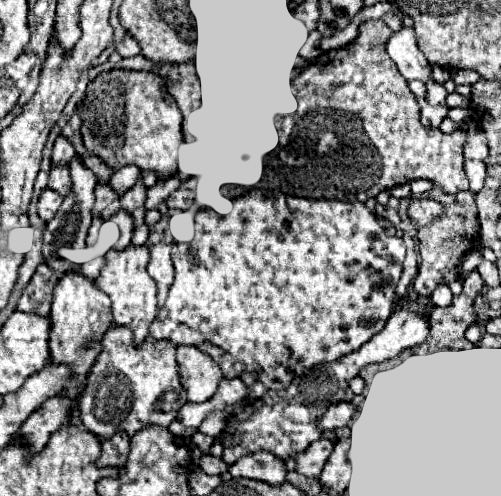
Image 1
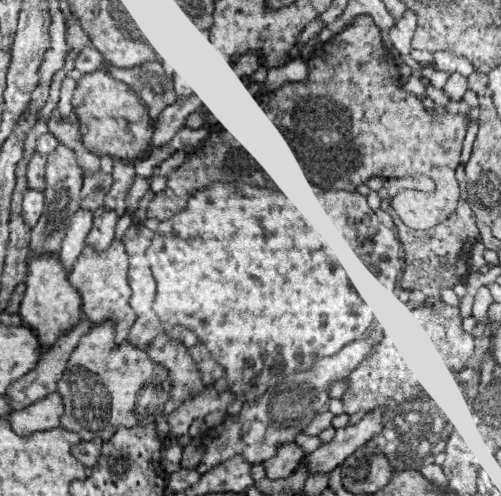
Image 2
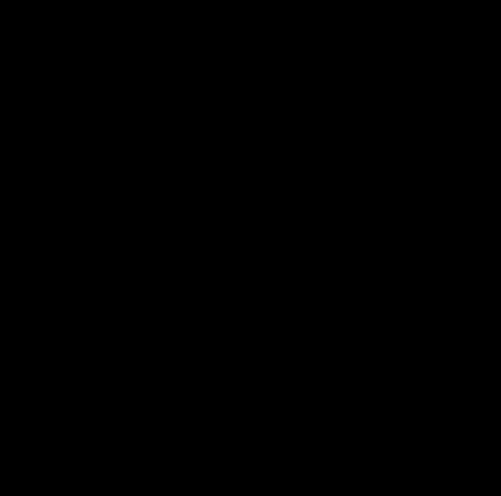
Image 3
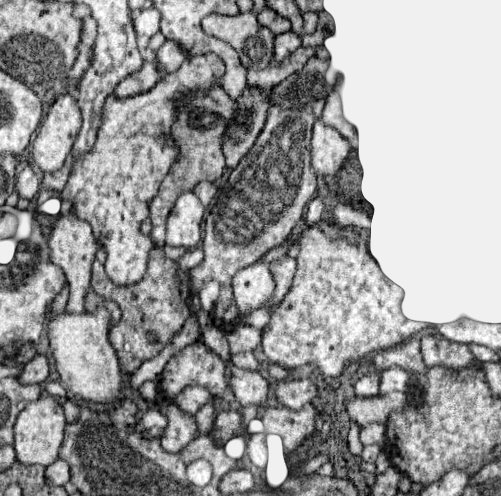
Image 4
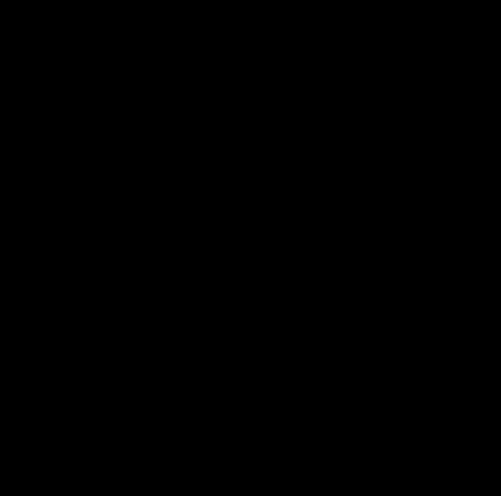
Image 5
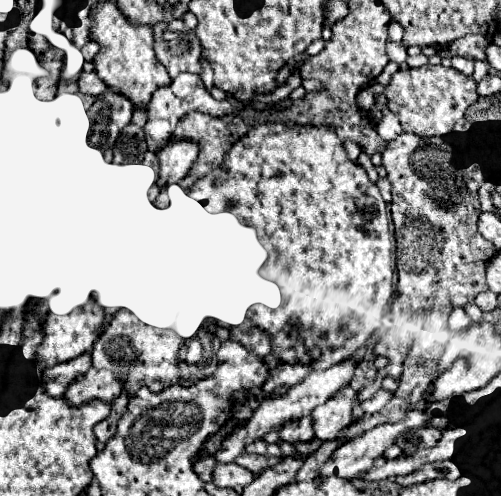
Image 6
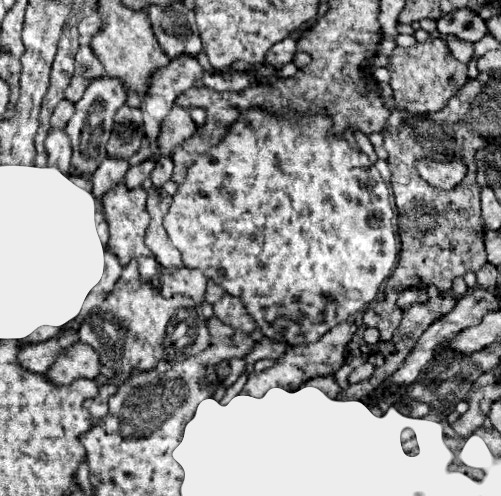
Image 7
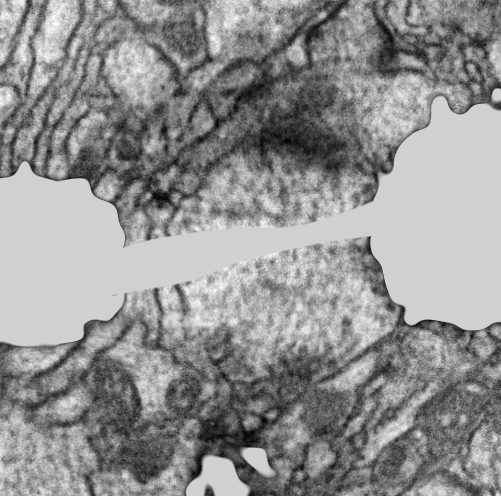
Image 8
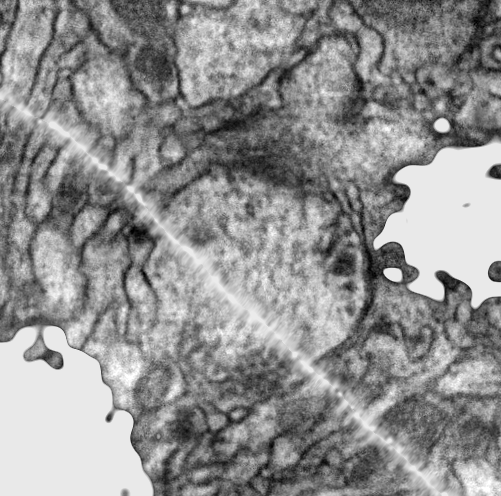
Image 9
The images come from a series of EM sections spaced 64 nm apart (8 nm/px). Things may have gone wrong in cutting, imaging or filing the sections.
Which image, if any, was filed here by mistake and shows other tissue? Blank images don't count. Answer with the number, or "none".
4

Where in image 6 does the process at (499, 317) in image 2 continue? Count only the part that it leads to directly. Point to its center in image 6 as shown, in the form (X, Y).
(488, 301)

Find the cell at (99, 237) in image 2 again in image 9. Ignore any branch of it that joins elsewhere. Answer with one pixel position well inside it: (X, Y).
(116, 220)

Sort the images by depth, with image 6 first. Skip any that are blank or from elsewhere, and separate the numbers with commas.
6, 7, 9, 8, 2, 1

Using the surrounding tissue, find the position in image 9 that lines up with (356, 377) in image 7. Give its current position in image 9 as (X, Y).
(330, 430)

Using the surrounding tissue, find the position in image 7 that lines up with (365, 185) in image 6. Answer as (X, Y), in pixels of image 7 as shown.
(363, 158)

